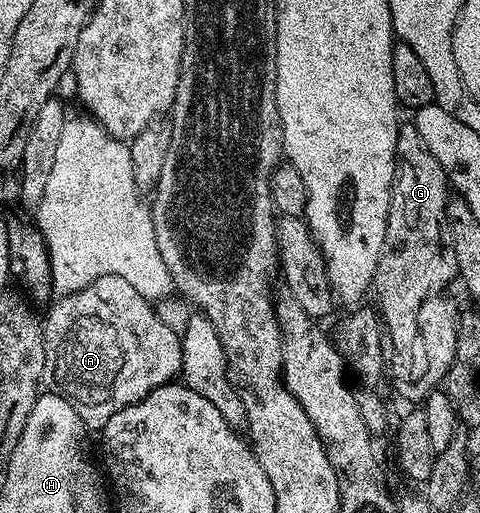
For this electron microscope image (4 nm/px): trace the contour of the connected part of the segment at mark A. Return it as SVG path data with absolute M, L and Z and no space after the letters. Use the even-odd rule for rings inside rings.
M101 276L80 291L74 292L70 296L59 297L54 303L56 304L49 310L48 316L45 316L43 321L44 370L42 371L41 379L47 391L64 397L76 410L77 416L81 418L83 425L87 429L102 429L108 422L108 418L112 418L112 414L120 414L120 410L124 410L124 406L132 406L136 402L140 402L153 388L159 388L171 383L181 373L182 341L179 333L174 332L169 326L165 325L155 312L155 305L151 301L145 300L131 284L124 282L124 278L119 276Z

